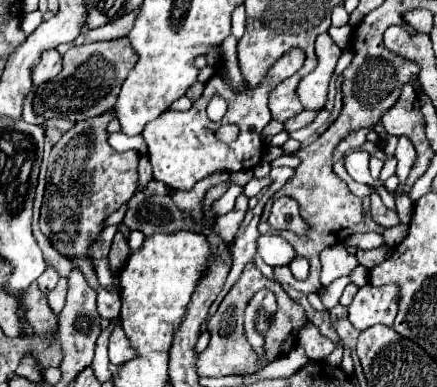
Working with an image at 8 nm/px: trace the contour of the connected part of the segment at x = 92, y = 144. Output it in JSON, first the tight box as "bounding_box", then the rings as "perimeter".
{"bounding_box":[40,110,140,264],"perimeter":[[[110,110],[110,112],[104,112],[104,114],[100,114],[100,116],[94,116],[94,118],[90,118],[90,120],[80,120],[80,122],[76,122],[54,146],[52,146],[52,152],[50,152],[50,158],[48,158],[48,172],[46,172],[46,192],[44,192],[44,204],[42,204],[42,212],[40,212],[40,230],[42,230],[42,234],[54,244],[54,248],[60,252],[60,254],[64,254],[66,258],[70,258],[74,264],[76,264],[76,258],[86,258],[86,260],[90,260],[92,262],[92,258],[88,256],[88,250],[96,244],[96,240],[98,240],[98,236],[102,234],[102,230],[104,230],[104,222],[108,220],[108,216],[110,214],[114,214],[122,204],[126,204],[132,196],[134,196],[134,192],[138,190],[138,158],[140,158],[140,154],[136,152],[136,150],[128,150],[128,152],[116,152],[110,144],[108,144],[108,124],[110,124],[110,120],[112,118],[116,118],[116,110]]]}

